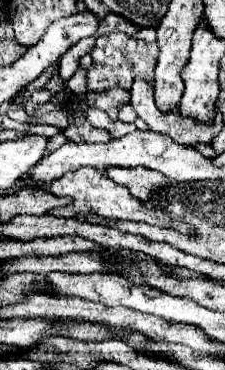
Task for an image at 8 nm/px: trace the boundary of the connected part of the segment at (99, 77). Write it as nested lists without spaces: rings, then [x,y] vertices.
[[[112,32],[96,38],[96,46],[90,52],[92,64],[88,68],[88,88],[90,90],[108,90],[114,86],[122,86],[130,90],[134,78],[142,78],[146,82],[154,82],[154,66],[158,60],[158,46],[148,44],[144,40],[134,40],[122,32]]]

